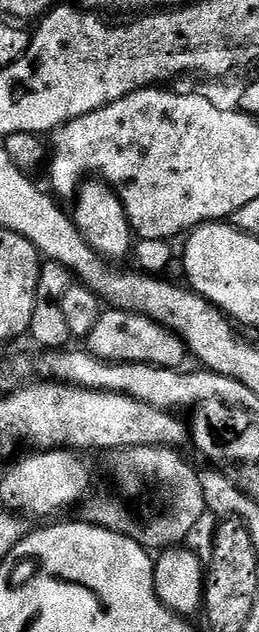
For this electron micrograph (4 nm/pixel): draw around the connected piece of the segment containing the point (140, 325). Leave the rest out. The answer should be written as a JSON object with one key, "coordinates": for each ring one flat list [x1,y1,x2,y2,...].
{"coordinates":[[101,311,86,343,87,351,110,364,155,364,157,368,179,369,186,357,184,343,173,332,139,312]]}

